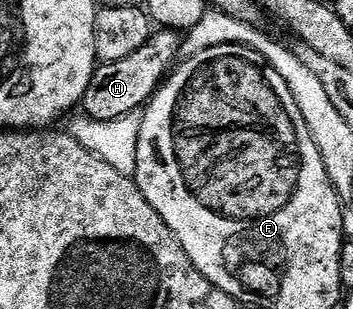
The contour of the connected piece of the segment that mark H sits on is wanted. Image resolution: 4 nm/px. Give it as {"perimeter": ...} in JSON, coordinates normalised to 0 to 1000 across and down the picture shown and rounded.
{"perimeter":[[[456,94],[425,110],[405,159],[382,159],[382,172],[371,172],[371,184],[348,184],[348,197],[286,204],[266,230],[241,291],[238,369],[258,385],[314,392],[351,372],[397,362],[445,304],[448,282],[493,227],[496,207],[504,201],[501,175],[513,165],[513,139],[518,152],[518,126],[504,104]]]}

